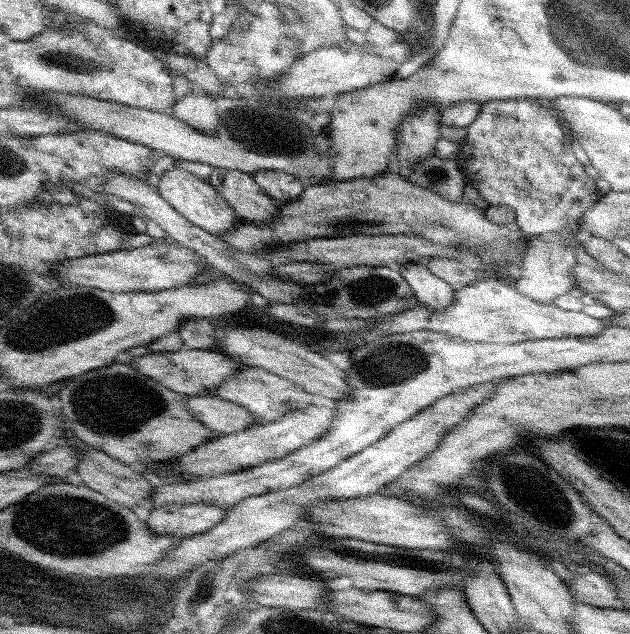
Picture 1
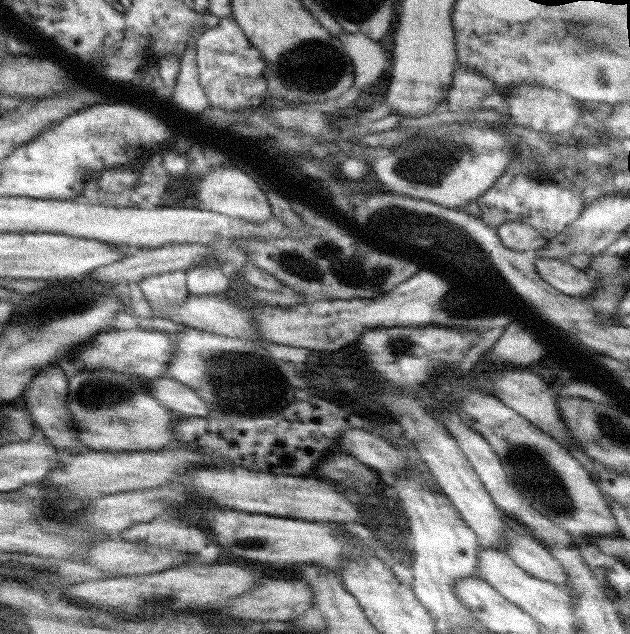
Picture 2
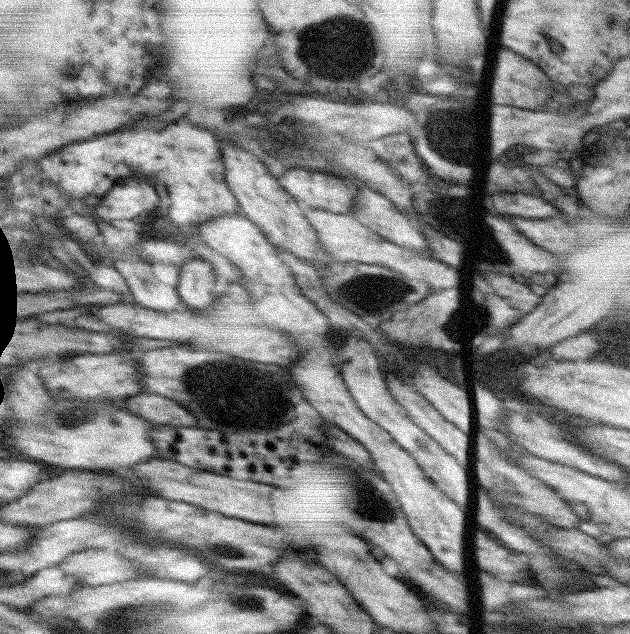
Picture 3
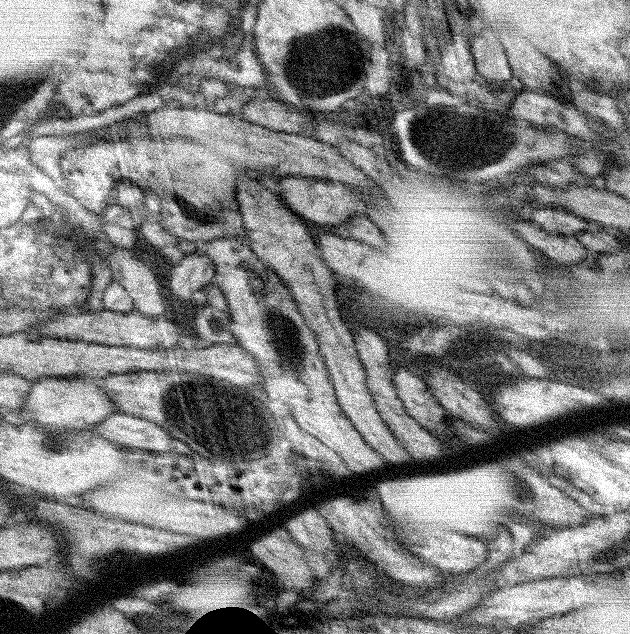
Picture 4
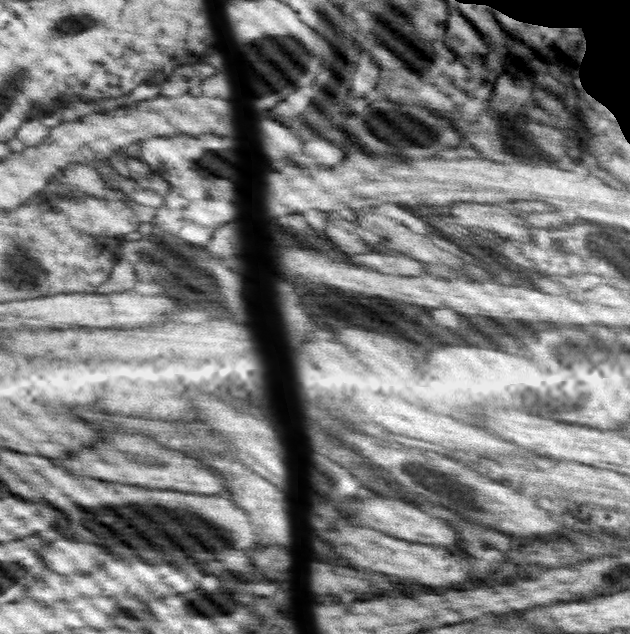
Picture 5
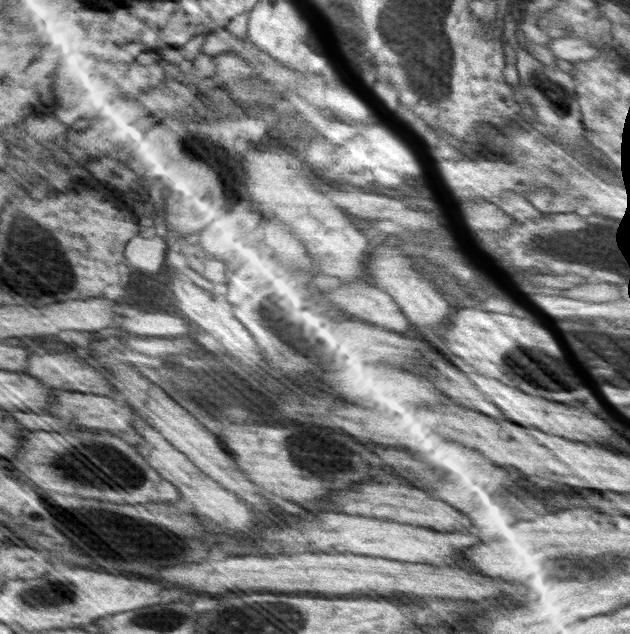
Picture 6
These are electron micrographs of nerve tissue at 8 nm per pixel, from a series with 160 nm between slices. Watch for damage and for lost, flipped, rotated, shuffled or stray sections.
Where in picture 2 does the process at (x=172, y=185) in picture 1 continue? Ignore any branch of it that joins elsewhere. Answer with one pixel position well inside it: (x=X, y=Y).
(x=226, y=189)

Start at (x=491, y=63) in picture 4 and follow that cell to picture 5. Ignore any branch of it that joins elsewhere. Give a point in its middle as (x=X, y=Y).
(x=465, y=40)

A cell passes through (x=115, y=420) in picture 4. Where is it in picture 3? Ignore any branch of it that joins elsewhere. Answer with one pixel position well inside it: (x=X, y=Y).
(x=156, y=409)

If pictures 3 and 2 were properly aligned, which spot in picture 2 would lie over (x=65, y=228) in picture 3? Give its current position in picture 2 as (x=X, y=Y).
(x=73, y=206)

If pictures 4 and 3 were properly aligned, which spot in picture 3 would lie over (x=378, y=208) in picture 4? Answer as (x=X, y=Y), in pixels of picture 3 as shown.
(x=397, y=195)

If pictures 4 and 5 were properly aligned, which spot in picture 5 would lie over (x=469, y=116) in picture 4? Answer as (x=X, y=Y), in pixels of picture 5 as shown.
(x=427, y=108)

